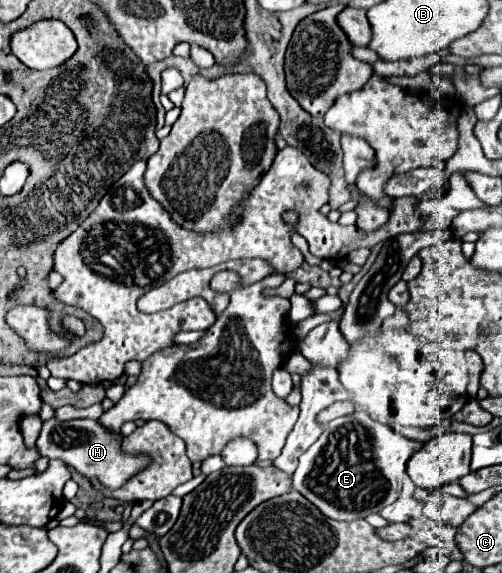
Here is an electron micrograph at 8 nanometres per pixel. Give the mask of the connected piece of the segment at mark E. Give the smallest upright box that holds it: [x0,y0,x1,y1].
[293,412,423,520]

